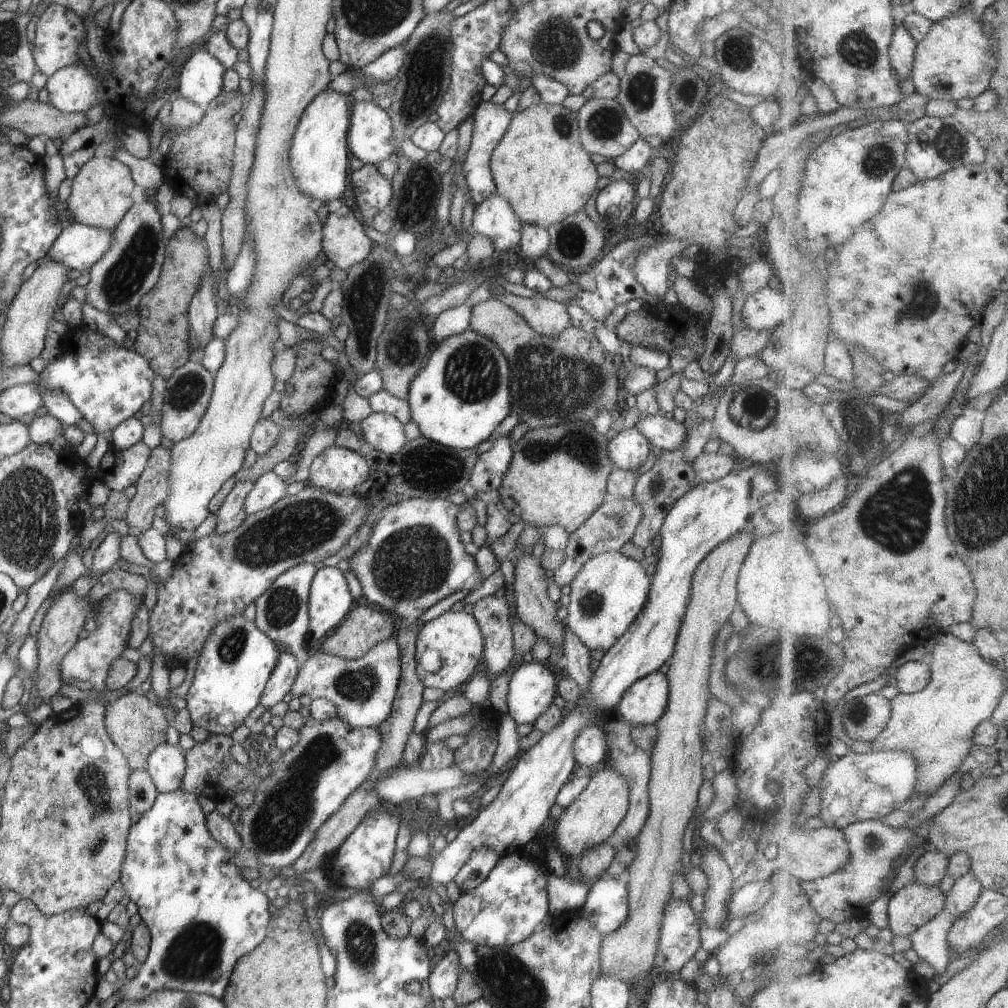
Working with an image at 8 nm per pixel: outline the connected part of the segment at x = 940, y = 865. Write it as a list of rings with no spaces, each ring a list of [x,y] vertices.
[[[936,849],[926,852],[918,858],[913,868],[916,882],[929,888],[941,886],[941,882],[945,880],[949,872],[949,859],[950,857],[945,852]]]

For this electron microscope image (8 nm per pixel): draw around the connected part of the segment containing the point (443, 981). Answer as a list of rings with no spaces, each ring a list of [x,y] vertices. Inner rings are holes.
[[[450,950],[443,957],[439,957],[439,962],[428,977],[428,988],[432,998],[443,1001],[451,996],[459,980],[459,964],[455,951]]]

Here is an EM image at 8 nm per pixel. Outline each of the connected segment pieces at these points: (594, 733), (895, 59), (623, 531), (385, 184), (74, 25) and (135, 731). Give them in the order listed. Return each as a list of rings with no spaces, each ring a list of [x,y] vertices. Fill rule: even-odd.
[[[589,724],[581,730],[579,738],[573,742],[573,758],[576,765],[589,769],[604,765],[607,756],[607,734],[600,724]]]
[[[903,21],[895,30],[895,35],[889,50],[891,64],[893,64],[895,72],[897,72],[899,82],[903,82],[903,80],[912,77],[917,46],[918,43],[911,36],[909,28],[907,28]]]
[[[635,496],[631,498],[607,498],[579,528],[575,528],[574,532],[569,533],[567,546],[564,549],[563,562],[557,566],[551,574],[550,580],[553,580],[557,586],[565,590],[565,588],[573,580],[573,576],[581,570],[583,564],[605,550],[620,550],[620,548],[629,541],[637,524],[641,520],[641,506],[635,502]]]
[[[363,164],[351,173],[351,184],[355,194],[357,210],[364,220],[373,219],[386,208],[393,196],[392,182],[377,171],[373,164]]]
[[[49,3],[49,6],[37,18],[35,38],[33,38],[30,48],[36,69],[44,76],[49,77],[63,66],[81,62],[78,55],[78,44],[85,37],[85,31],[82,18],[73,10],[65,9],[59,4]]]
[[[138,691],[129,692],[115,700],[113,704],[107,705],[107,710],[105,710],[107,734],[117,749],[121,750],[130,771],[146,770],[146,761],[151,750],[165,742],[166,730],[170,722],[165,719],[163,711],[157,703],[149,702]]]

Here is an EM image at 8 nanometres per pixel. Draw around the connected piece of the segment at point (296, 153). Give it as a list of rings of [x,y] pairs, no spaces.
[[[325,87],[305,106],[289,142],[287,166],[295,188],[320,204],[341,198],[345,191],[348,167],[346,133],[349,129],[350,102],[349,96]]]

